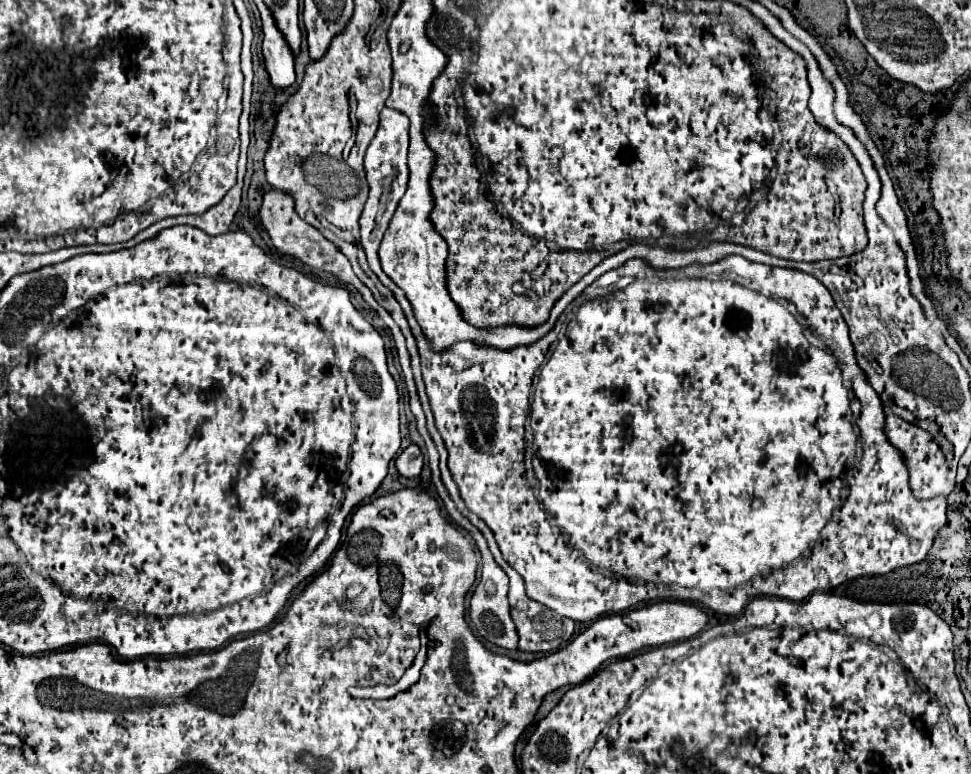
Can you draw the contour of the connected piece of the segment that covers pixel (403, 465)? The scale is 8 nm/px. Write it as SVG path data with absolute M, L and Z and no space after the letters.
M410 444L398 458L396 458L396 468L404 478L416 478L422 472L424 458L422 452L416 444Z

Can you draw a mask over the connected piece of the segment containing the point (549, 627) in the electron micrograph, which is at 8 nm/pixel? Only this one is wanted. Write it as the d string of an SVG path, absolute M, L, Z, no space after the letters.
M470 512L470 514L464 514L464 516L484 534L484 538L486 538L486 542L488 542L488 548L490 548L490 552L492 552L496 564L498 564L498 566L508 574L508 578L510 578L508 600L510 600L510 616L512 616L512 620L514 620L514 624L516 624L516 630L518 630L518 636L520 636L518 648L524 650L524 652L544 652L544 654L548 654L548 652L554 652L554 650L562 648L564 644L568 644L568 640L570 640L572 634L574 634L574 620L568 620L566 616L560 616L560 614L556 614L556 612L552 612L552 610L550 610L550 616L548 616L548 614L546 614L546 608L544 608L542 604L530 600L530 598L526 596L522 576L520 576L516 570L512 570L506 560L502 560L502 554L500 554L500 550L498 550L498 546L496 546L496 542L494 542L494 536L492 536L490 528L488 528L476 514L472 514L472 512Z

